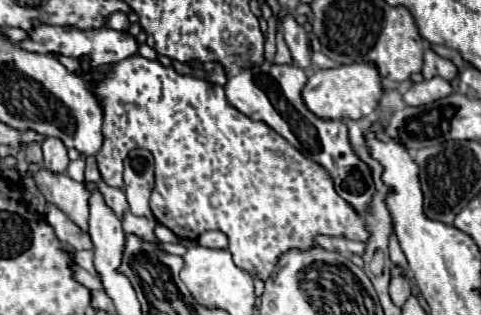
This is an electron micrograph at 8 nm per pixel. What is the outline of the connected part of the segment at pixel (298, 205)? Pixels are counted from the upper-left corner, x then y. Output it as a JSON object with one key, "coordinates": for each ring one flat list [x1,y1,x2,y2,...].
{"coordinates":[[138,54,134,56,128,56,128,60,120,60,120,64,112,64,106,72,104,72,104,78,102,80,90,80,90,88,92,92,96,92,96,96,100,96,100,104,104,104,104,144,100,148,100,152,96,154,96,160,98,160,98,168,100,168,100,174,104,178,104,182,111,187,122,188,124,186,123,172,124,172,124,160,127,158,130,150,134,148,144,148,144,150,150,150,155,160,155,187,150,197,150,208,156,220,160,224,164,224,166,228,170,228,178,238,186,238,186,240,196,240,202,232,208,232,208,230,222,230,228,240,230,240,230,246,228,250,232,252,232,258,234,258,234,264,248,270,252,276,260,276,262,280,266,280,272,272,272,268,276,266,280,254,284,254,286,250,290,248,300,248,300,250,306,250,310,246,314,246,314,236,316,234,330,234,330,236,346,236,350,240,360,240,364,242,368,238,368,232,366,232,366,224,364,220,336,194,334,190,334,182,330,178,330,174,318,166,316,162,308,160,306,156,302,156,292,144,288,144,280,134,276,134,272,128,268,128,268,124,264,122,258,122,258,120,252,120,248,116,244,116,242,112,238,112,236,108,232,108,224,96,224,88,218,86,218,84,212,84,208,80,202,80,202,78,194,78,194,76,184,76,184,74,178,74,172,66,164,66,160,64,158,60,148,60,148,58,142,58]]}

